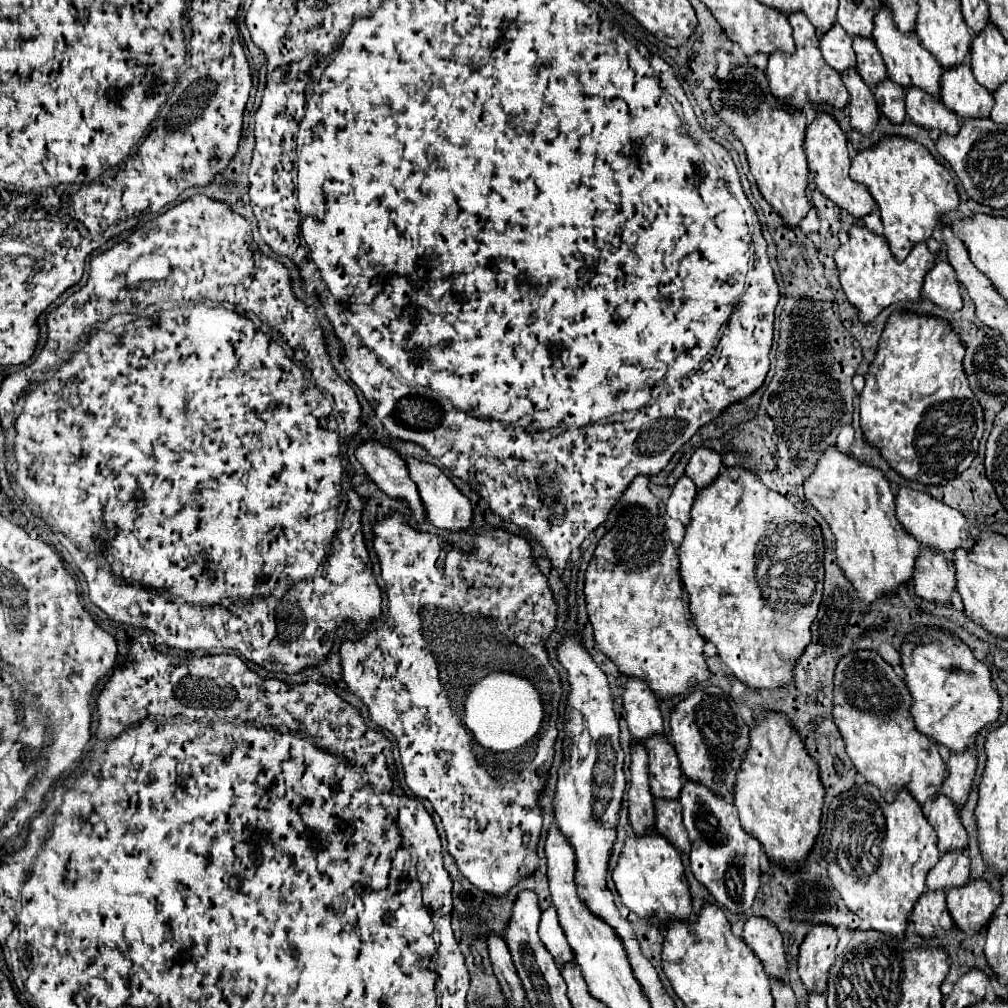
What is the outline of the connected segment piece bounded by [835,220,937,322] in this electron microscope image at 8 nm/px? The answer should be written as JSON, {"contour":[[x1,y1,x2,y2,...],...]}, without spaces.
{"contour":[[855,220,849,230,849,242,839,246,835,252,835,262,841,270,841,286,847,294,847,300,859,310,861,322,871,322,889,304,919,300,923,276,929,268,933,268,935,258,937,256,929,250,929,246,921,242,911,248,909,256,903,262,897,262,893,252,889,250,885,236,875,234,861,220]]}

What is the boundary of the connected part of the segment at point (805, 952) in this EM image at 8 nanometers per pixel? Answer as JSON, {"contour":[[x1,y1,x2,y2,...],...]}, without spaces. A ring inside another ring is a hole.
{"contour":[[817,922,807,932,797,956,799,976,807,990,825,992,827,972,835,962,837,940,839,940,837,928,827,922]]}

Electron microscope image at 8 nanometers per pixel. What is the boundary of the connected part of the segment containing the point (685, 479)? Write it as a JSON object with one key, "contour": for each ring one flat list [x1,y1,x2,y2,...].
{"contour":[[681,476,675,486,673,486,673,492,669,496,669,502,667,502,667,516,671,518,679,518,683,524,689,522,689,510,691,510,691,504,693,504,693,498,697,494,697,488,693,488,693,482,689,480,689,476]]}

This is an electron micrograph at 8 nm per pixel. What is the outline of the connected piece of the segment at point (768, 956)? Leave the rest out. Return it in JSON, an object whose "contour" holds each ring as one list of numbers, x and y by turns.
{"contour":[[749,916,743,926,743,938,761,958,767,976,787,978,787,958,783,950,783,938,777,926,763,916]]}

